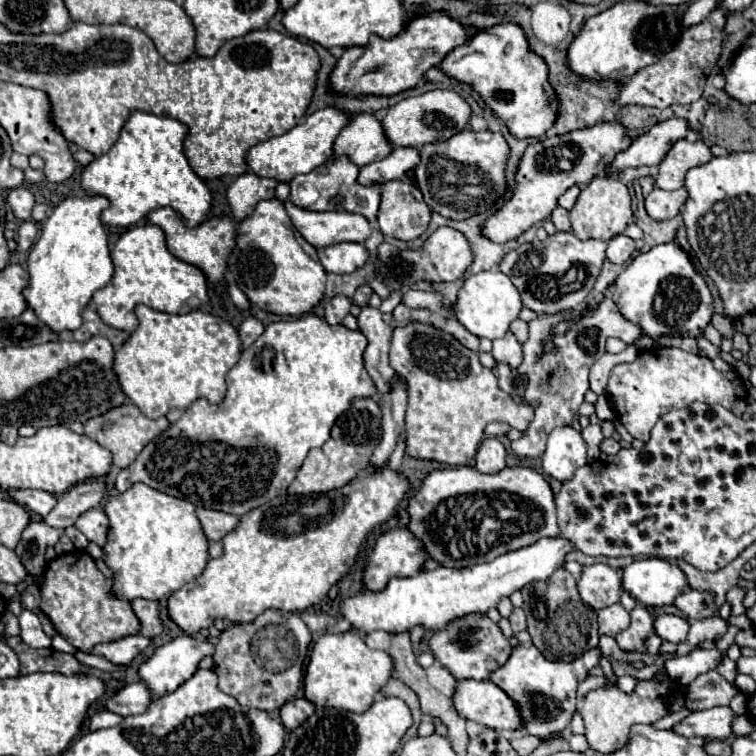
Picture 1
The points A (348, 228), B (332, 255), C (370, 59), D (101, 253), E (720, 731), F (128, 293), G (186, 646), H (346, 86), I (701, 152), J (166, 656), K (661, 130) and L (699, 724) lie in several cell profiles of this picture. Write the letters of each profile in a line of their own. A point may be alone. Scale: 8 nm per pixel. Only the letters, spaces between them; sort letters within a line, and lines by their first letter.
A
B
C H
D
E L
F
G J
I
K

